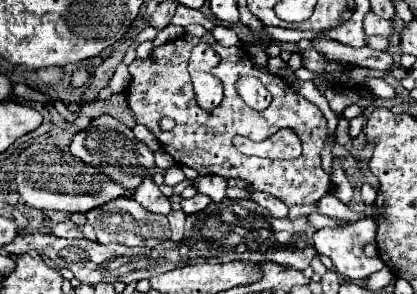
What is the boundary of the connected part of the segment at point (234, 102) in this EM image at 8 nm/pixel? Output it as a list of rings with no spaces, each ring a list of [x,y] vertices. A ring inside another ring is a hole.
[[[207,32],[201,38],[195,36],[181,36],[173,42],[167,42],[163,46],[153,48],[151,56],[145,60],[135,60],[129,66],[131,72],[131,86],[127,92],[127,102],[137,118],[137,124],[145,124],[161,142],[163,150],[177,162],[195,168],[201,176],[205,174],[217,174],[223,178],[241,178],[251,184],[251,188],[259,192],[267,192],[285,206],[307,206],[323,198],[329,188],[331,188],[331,178],[329,174],[321,168],[321,152],[325,144],[331,142],[327,120],[321,114],[321,110],[299,96],[293,86],[275,74],[269,74],[267,70],[259,70],[253,66],[247,50],[241,46],[221,46],[211,32]],[[199,42],[207,42],[215,48],[215,52],[221,56],[221,62],[215,68],[215,76],[223,82],[225,86],[225,98],[223,102],[211,110],[205,112],[193,92],[190,75],[187,74],[187,60],[192,49]],[[241,76],[255,76],[259,78],[269,92],[273,94],[273,100],[269,108],[257,112],[249,108],[235,90],[235,82]],[[167,116],[175,122],[173,130],[161,130],[159,120]],[[283,126],[289,126],[297,132],[297,136],[303,142],[303,154],[297,160],[269,160],[269,158],[257,158],[257,156],[245,156],[233,146],[233,136],[247,136],[249,140],[267,140],[271,134],[281,130]]]

